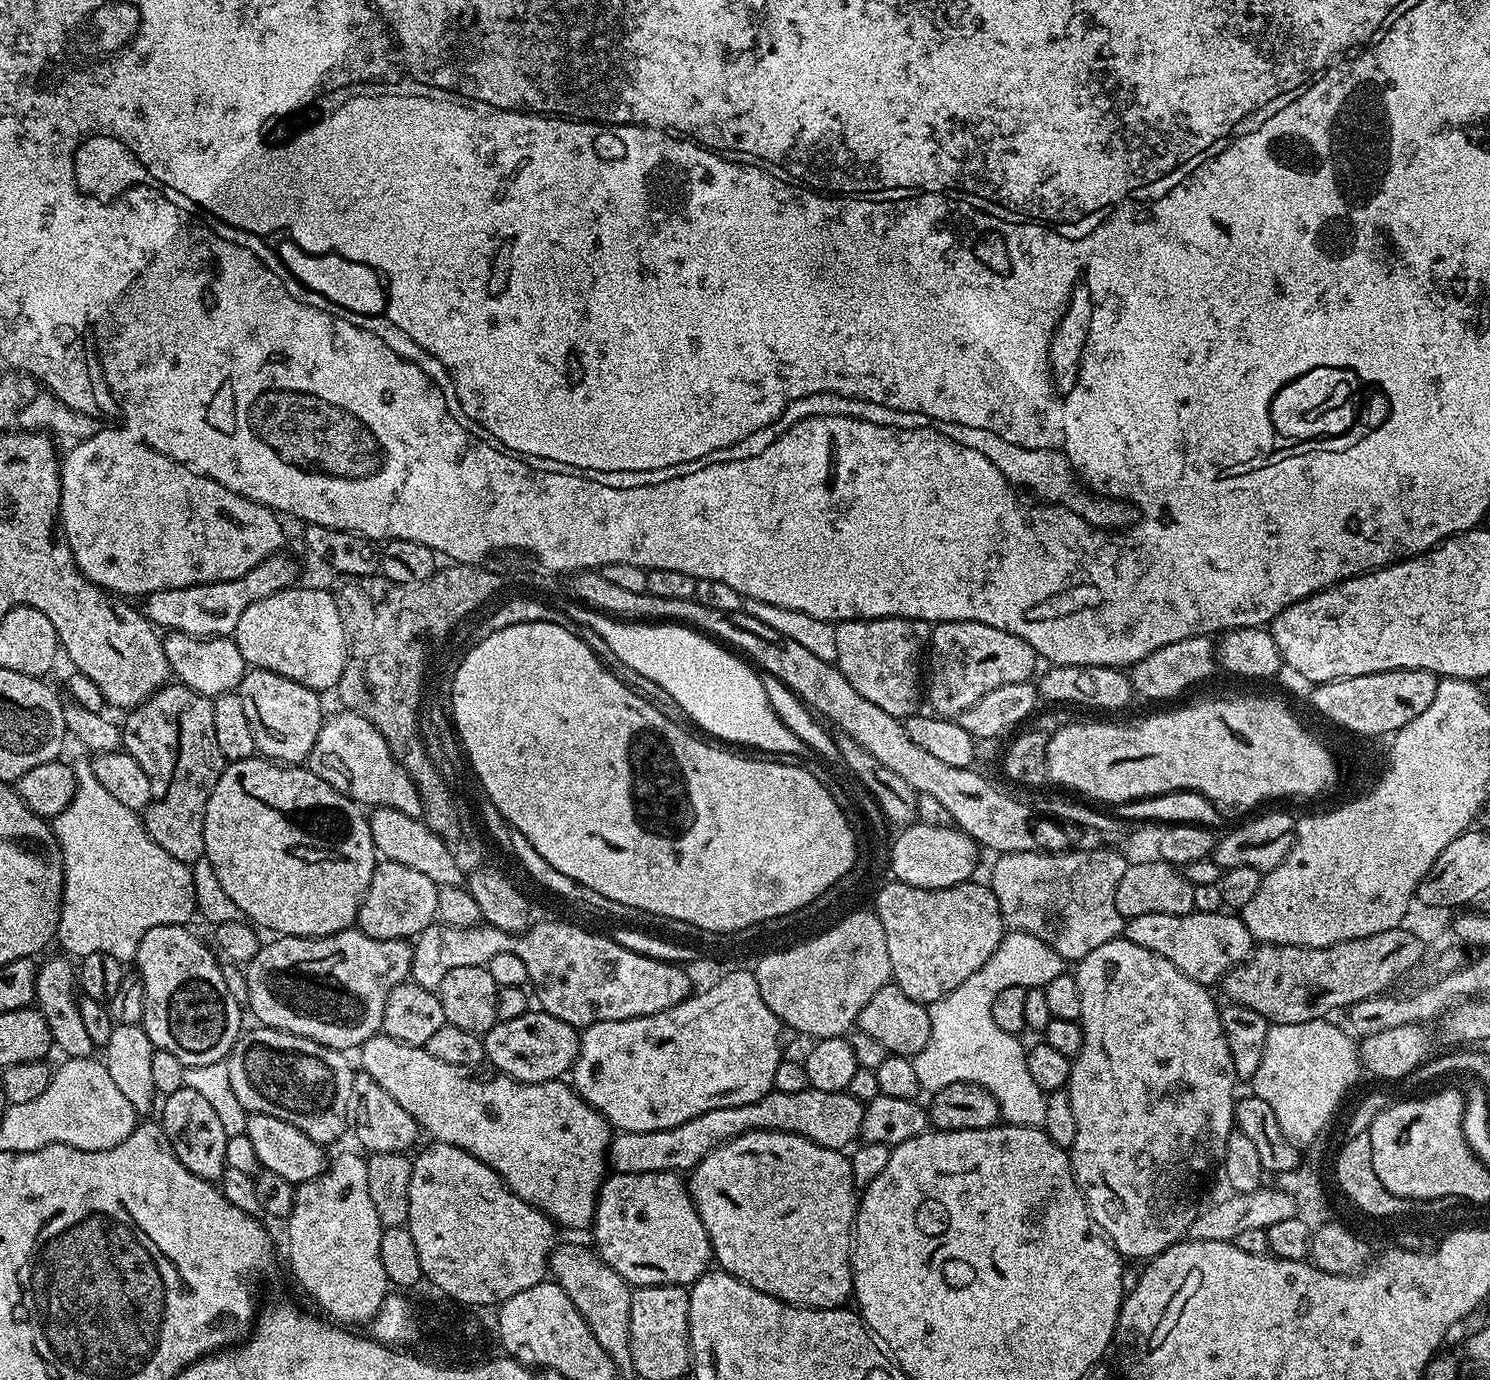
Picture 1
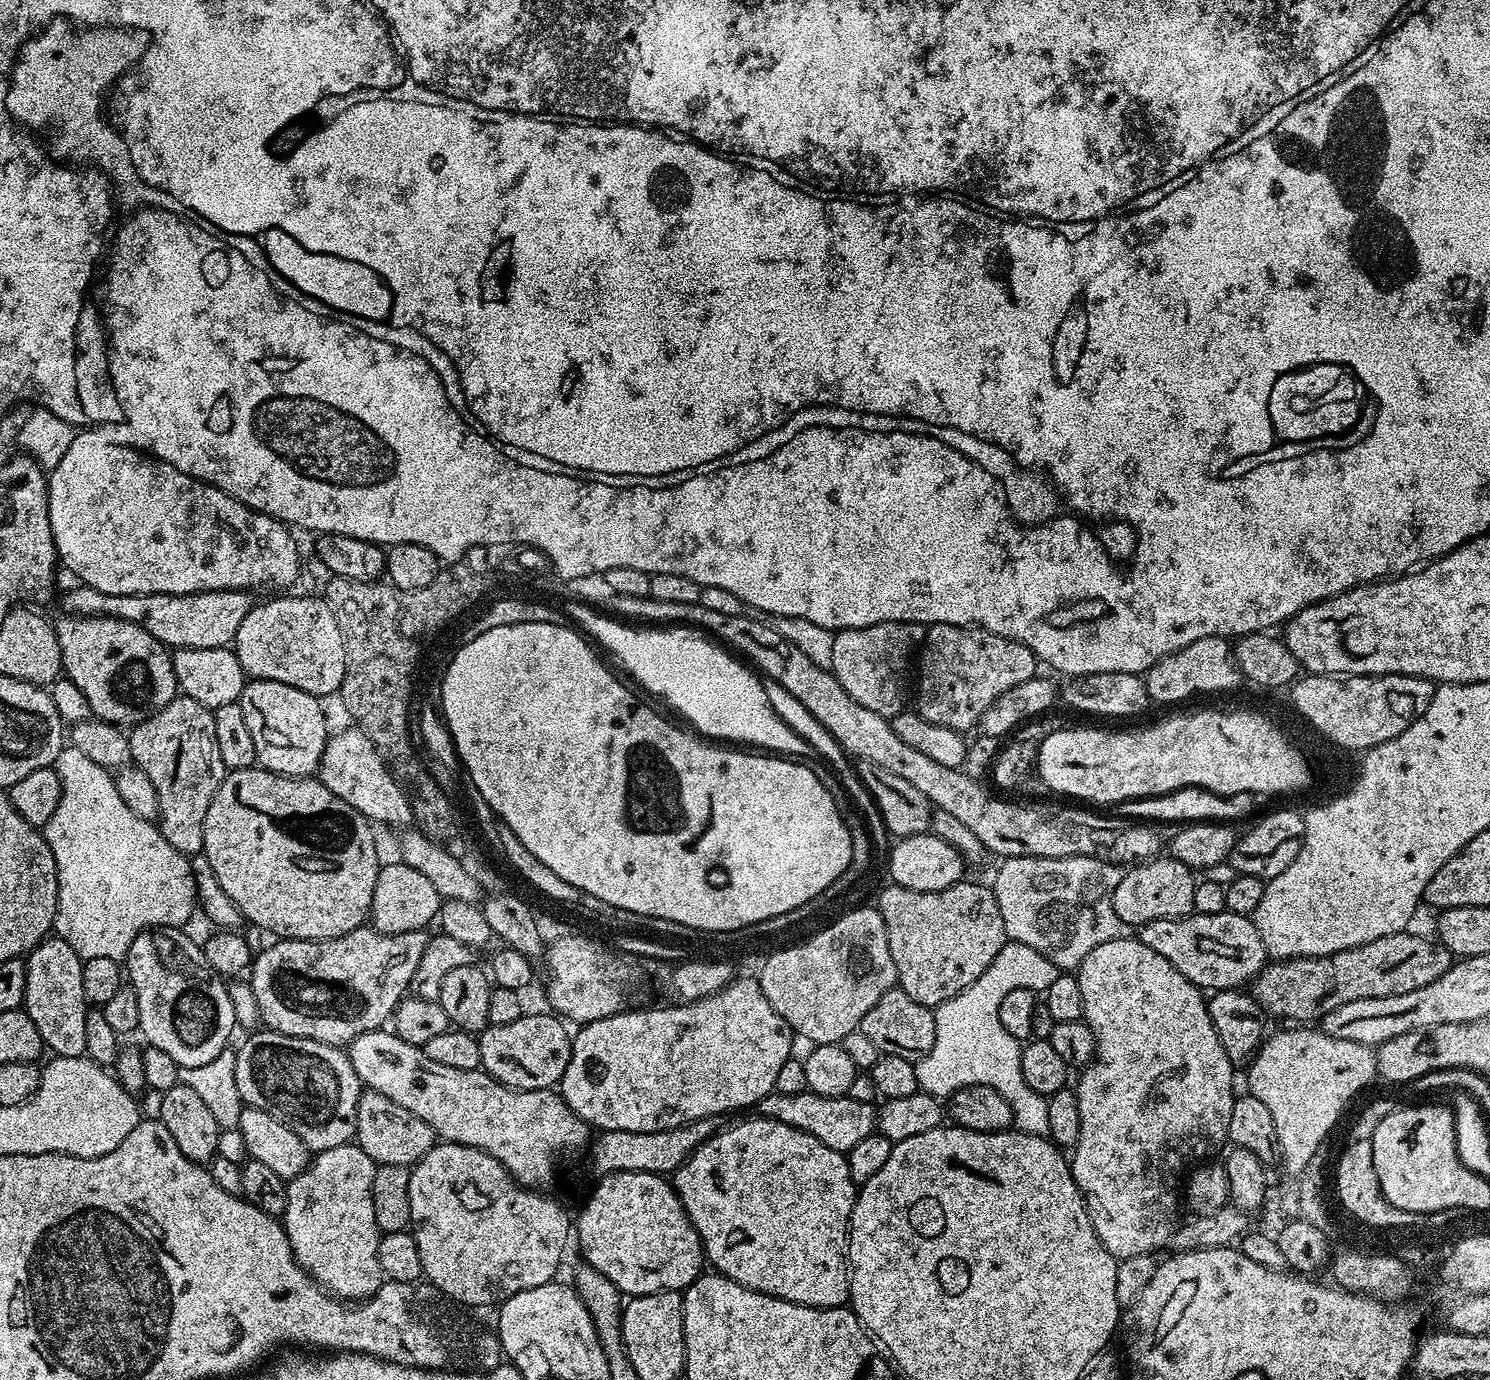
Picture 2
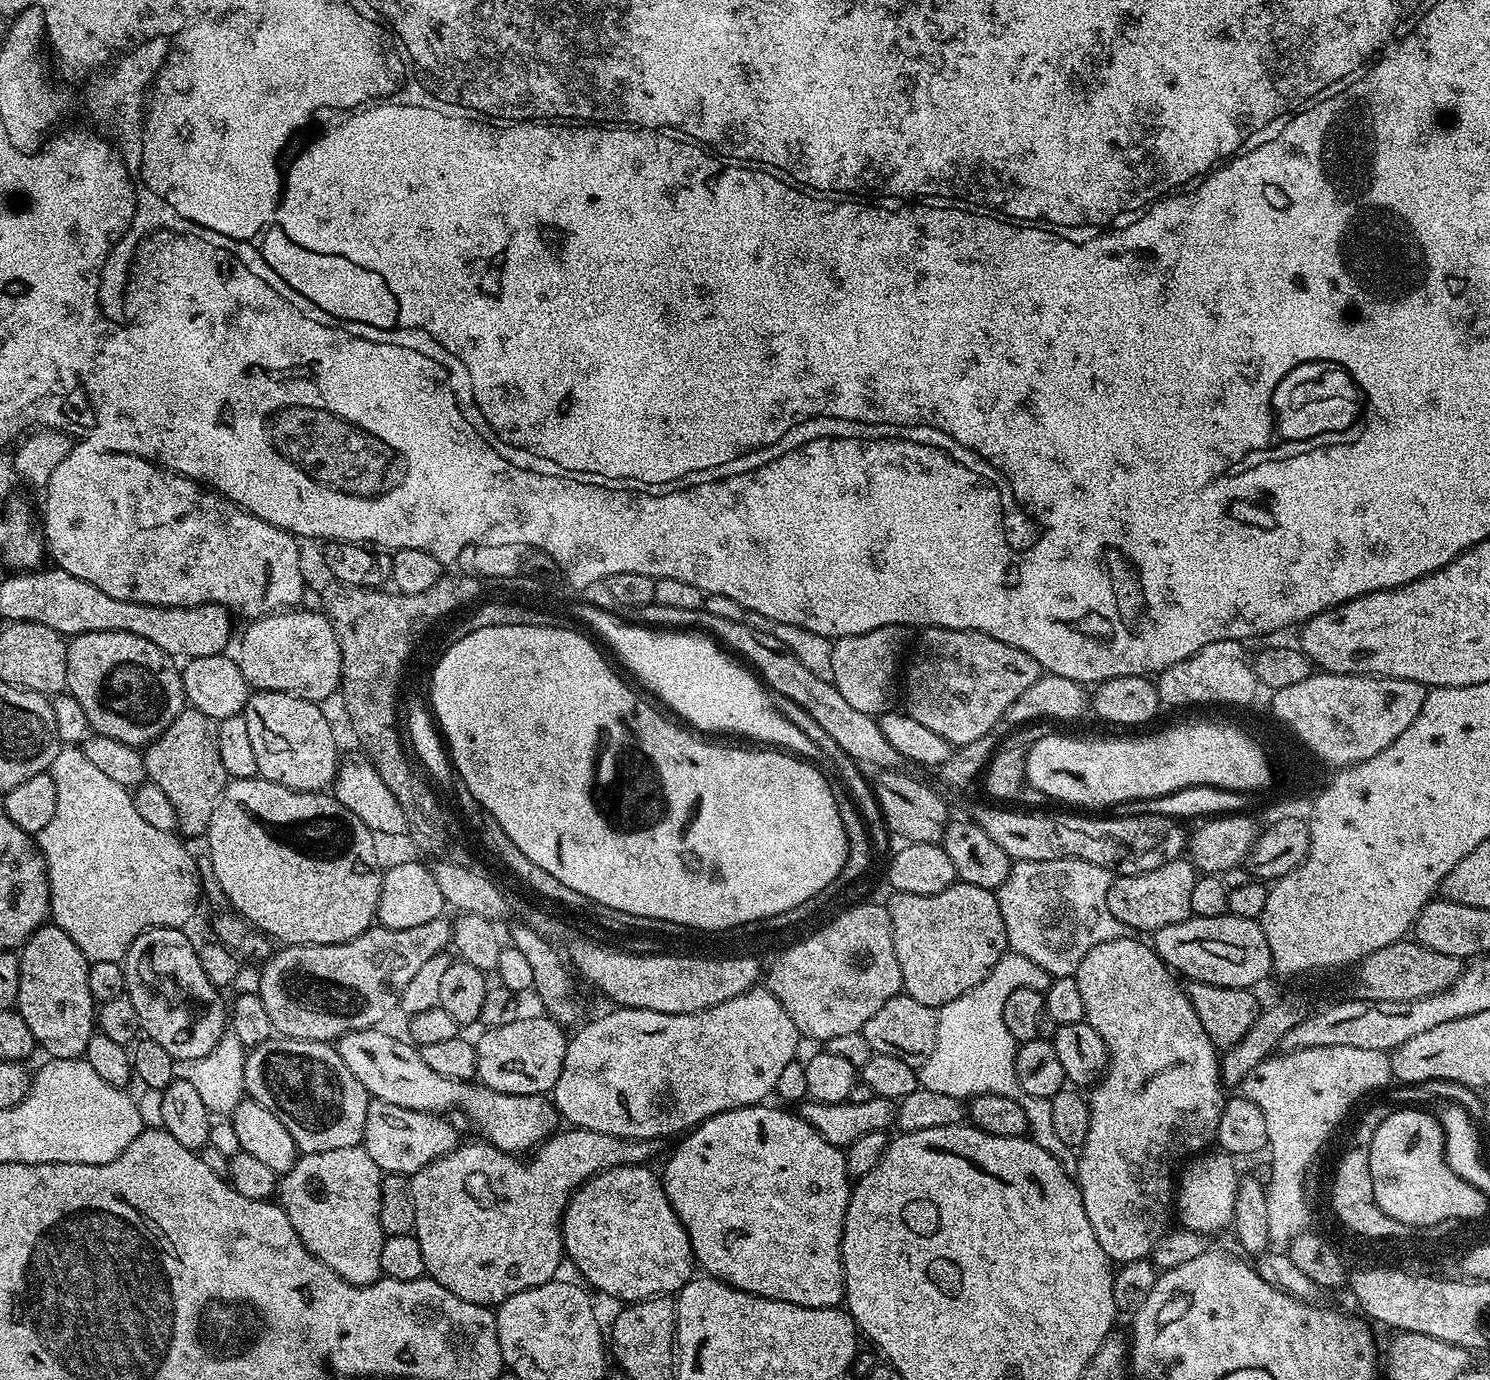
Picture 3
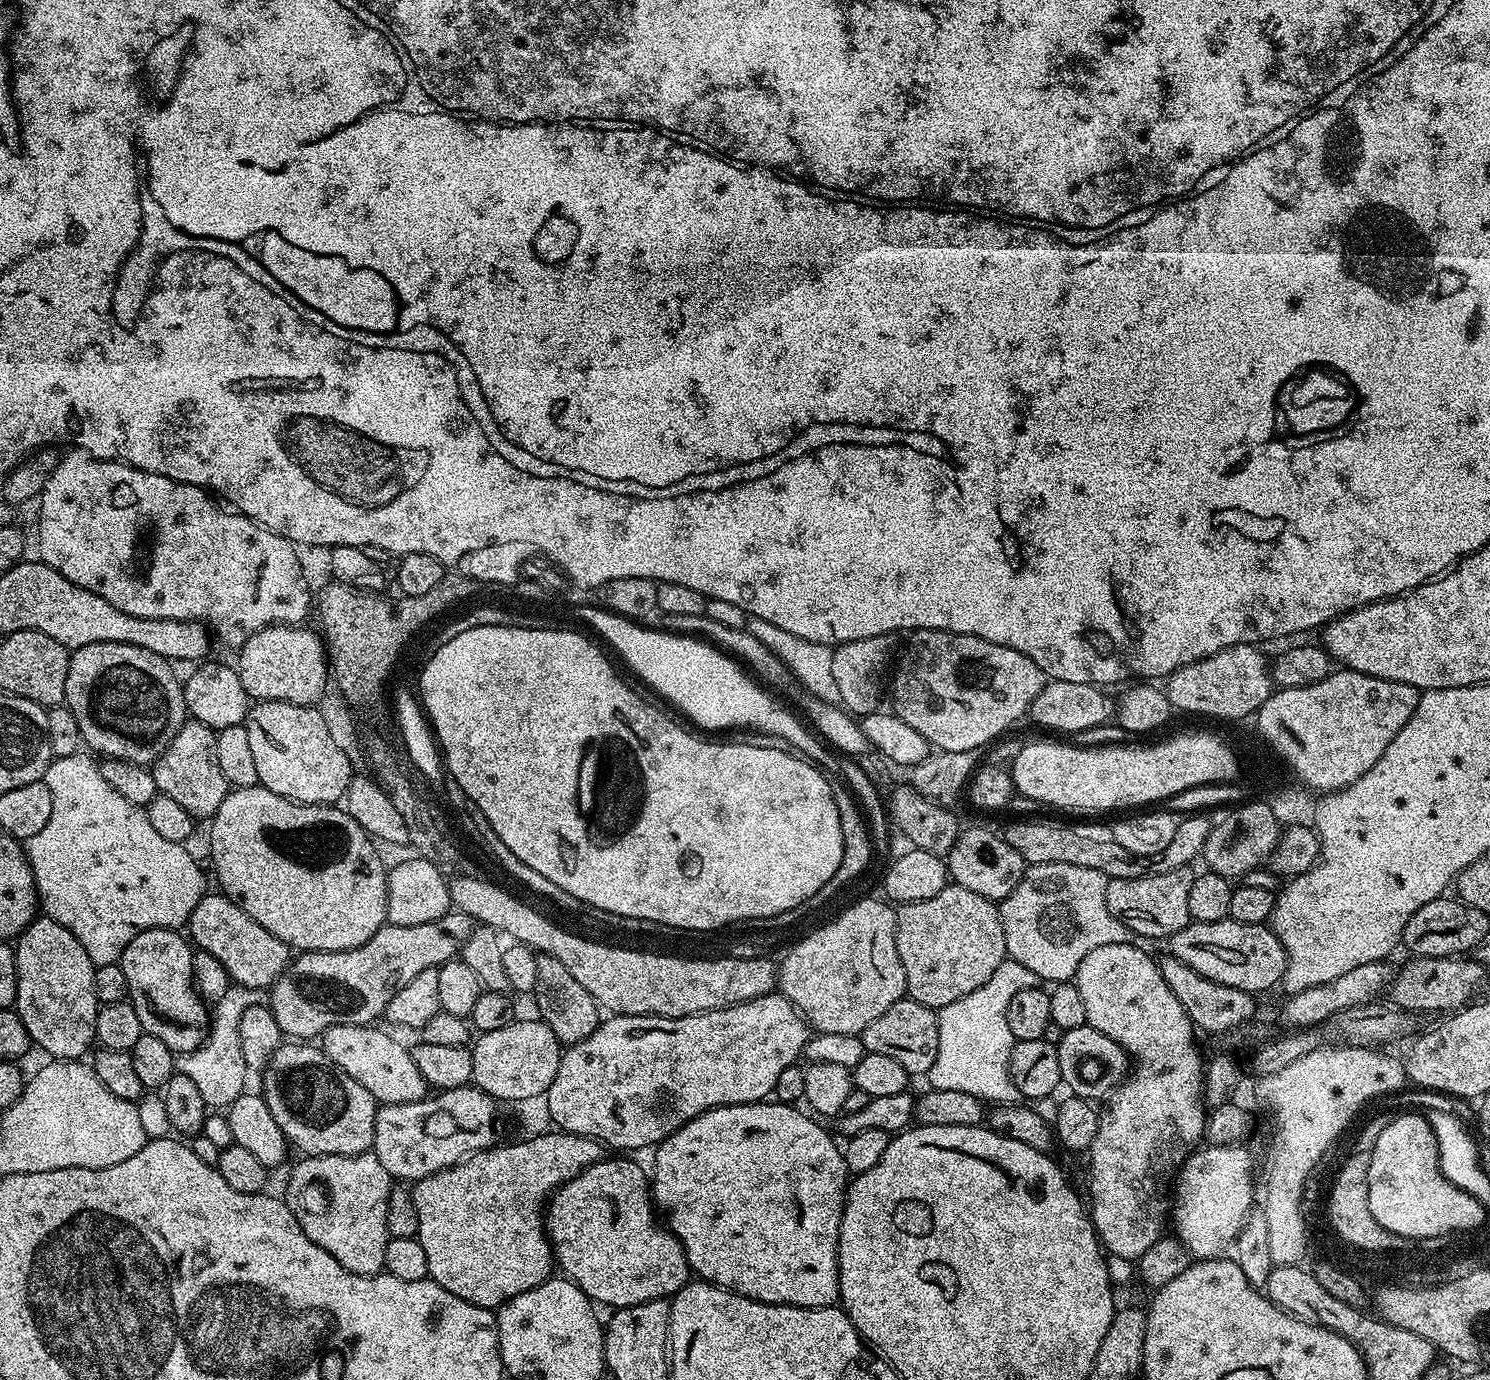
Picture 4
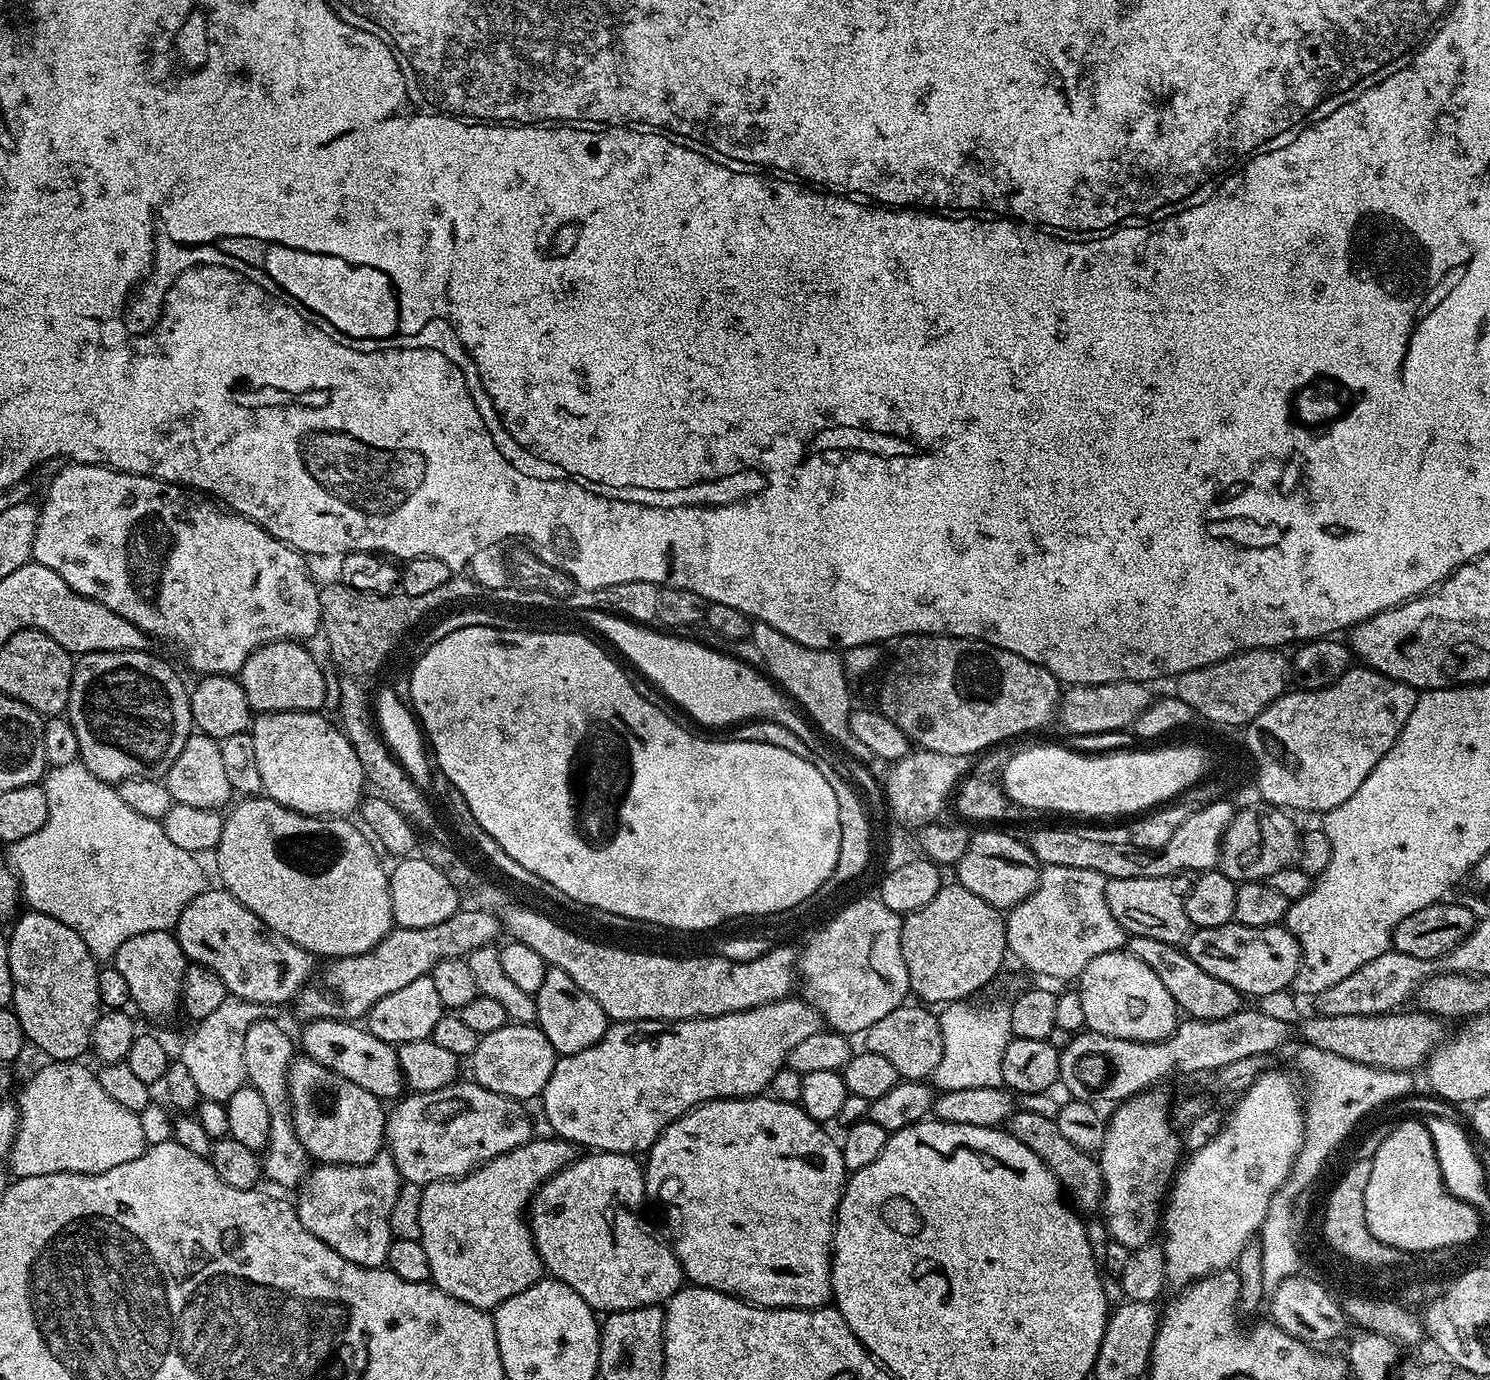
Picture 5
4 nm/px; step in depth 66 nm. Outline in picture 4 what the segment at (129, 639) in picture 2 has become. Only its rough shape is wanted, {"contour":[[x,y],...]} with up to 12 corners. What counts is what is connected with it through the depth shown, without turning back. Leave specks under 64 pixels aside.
{"contour":[[158,654],[69,655],[64,704],[97,757],[152,766],[189,719]]}

